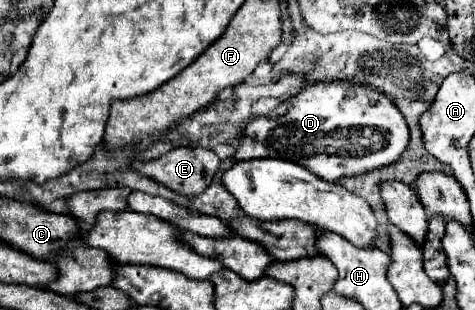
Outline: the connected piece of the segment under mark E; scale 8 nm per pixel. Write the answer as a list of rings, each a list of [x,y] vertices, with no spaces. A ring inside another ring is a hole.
[[[178,147],[178,149],[168,151],[164,157],[158,157],[152,161],[130,161],[128,163],[128,167],[136,169],[136,173],[140,173],[148,179],[154,179],[154,181],[162,183],[164,187],[168,187],[180,195],[186,195],[186,197],[200,195],[212,183],[212,177],[216,175],[218,165],[220,165],[218,155],[214,151],[202,149],[202,147]]]

